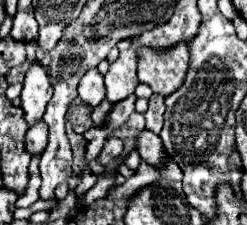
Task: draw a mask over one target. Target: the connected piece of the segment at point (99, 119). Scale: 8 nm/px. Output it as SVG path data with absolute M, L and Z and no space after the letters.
M107 99L103 100L99 106L94 108L91 114L94 127L104 125L106 116L110 112L111 108L112 104Z

